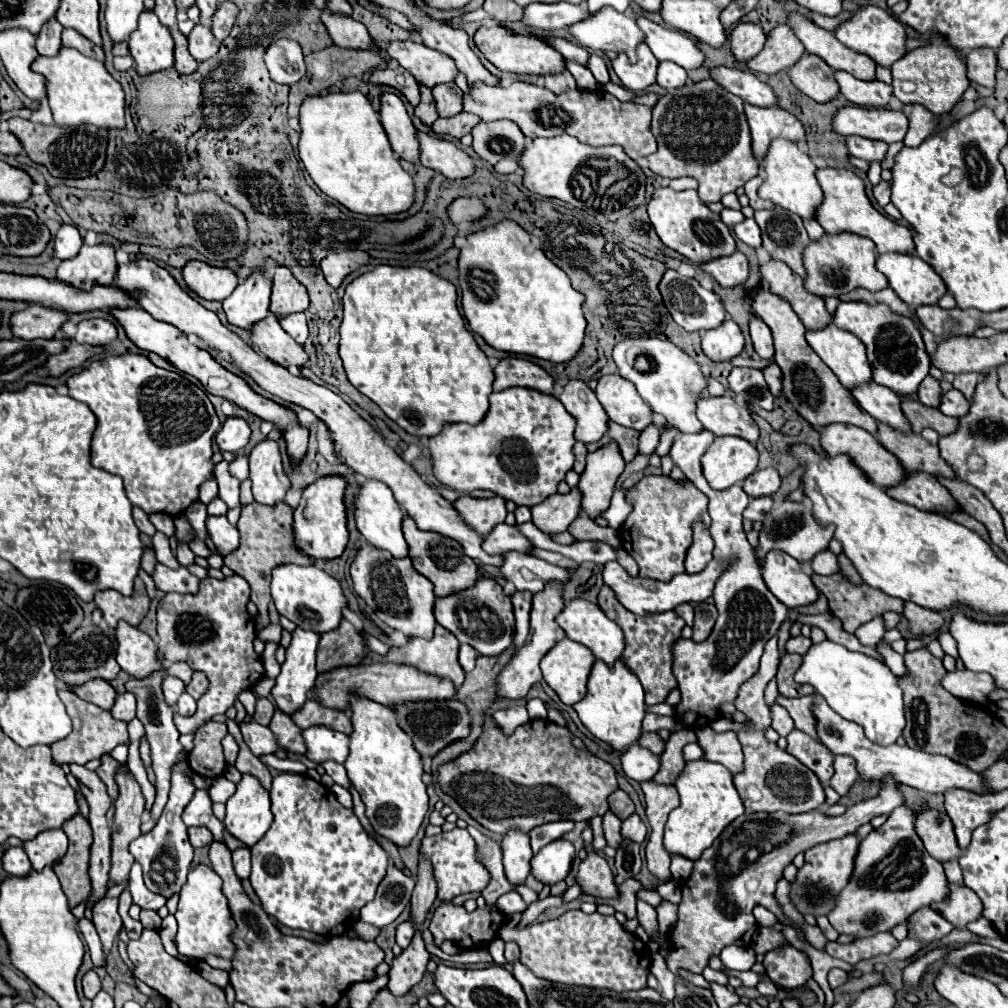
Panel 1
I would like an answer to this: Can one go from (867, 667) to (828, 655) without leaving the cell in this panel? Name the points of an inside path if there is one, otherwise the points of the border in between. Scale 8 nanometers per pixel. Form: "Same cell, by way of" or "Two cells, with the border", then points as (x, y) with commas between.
Same cell, by way of (848, 659)

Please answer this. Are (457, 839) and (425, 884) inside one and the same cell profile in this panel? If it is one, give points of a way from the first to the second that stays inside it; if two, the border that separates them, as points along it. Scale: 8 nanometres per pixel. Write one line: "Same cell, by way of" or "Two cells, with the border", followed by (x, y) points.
Two cells, with the border (420, 854), (424, 854), (425, 857), (429, 857), (429, 859), (432, 861), (434, 878), (437, 880), (437, 898)

